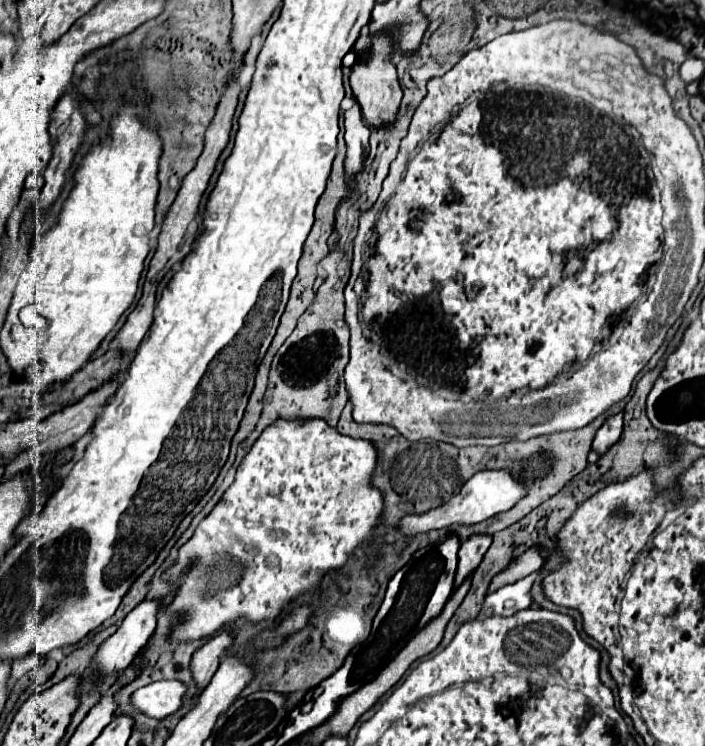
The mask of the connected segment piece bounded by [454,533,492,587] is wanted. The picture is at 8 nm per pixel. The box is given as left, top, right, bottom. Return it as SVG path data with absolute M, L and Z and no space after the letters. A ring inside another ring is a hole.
M476 533L476 535L470 535L460 551L458 551L458 573L456 573L456 579L454 579L454 587L458 587L470 573L474 573L474 569L478 567L478 563L482 561L484 553L488 551L490 547L490 541L492 535L486 535L486 533Z

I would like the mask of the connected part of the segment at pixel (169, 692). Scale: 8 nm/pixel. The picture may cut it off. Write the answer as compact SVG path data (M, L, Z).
M154 681L146 687L136 689L130 695L130 703L140 713L154 719L162 719L182 705L184 691L186 685L180 681Z

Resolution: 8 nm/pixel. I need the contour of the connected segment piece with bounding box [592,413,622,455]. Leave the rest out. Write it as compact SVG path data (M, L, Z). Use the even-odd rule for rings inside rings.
M622 413L610 417L610 419L598 429L596 439L594 439L594 443L592 443L594 453L604 455L604 453L620 439L620 435L622 435Z

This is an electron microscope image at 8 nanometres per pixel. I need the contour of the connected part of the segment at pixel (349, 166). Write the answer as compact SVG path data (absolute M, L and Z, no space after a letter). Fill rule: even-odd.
M356 99L354 105L344 111L344 125L346 125L346 145L348 145L344 167L346 167L346 175L354 177L362 169L362 161L368 153L368 137L370 137L370 129L368 125L362 123L362 109Z

